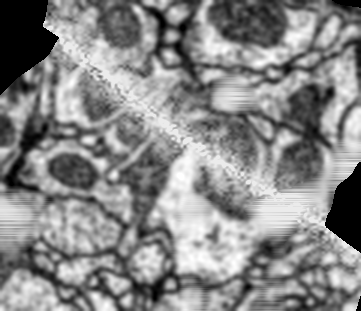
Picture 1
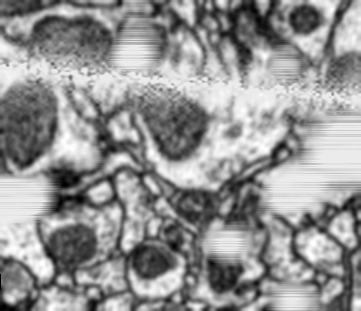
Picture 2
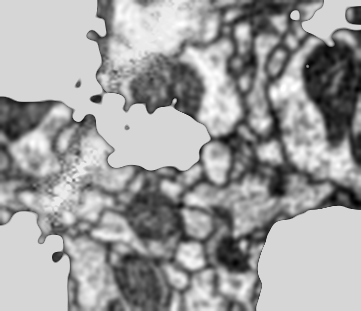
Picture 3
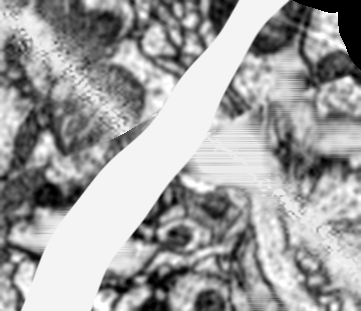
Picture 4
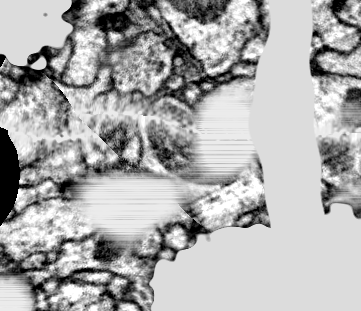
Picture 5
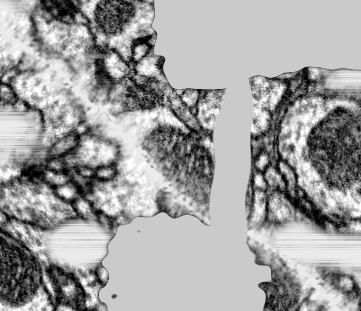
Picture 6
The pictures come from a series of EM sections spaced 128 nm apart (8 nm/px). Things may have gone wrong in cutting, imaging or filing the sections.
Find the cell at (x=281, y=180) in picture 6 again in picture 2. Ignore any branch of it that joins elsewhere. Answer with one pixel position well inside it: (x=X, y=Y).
(x=85, y=106)

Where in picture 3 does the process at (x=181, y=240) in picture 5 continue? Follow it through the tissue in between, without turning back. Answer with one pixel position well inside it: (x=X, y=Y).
(x=216, y=159)

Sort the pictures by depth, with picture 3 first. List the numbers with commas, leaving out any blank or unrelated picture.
3, 5, 4, 6, 1, 2

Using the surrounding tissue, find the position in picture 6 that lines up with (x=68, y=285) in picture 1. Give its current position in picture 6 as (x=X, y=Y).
(x=11, y=90)

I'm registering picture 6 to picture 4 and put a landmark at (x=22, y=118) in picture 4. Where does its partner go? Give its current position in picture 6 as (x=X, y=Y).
(x=283, y=159)

